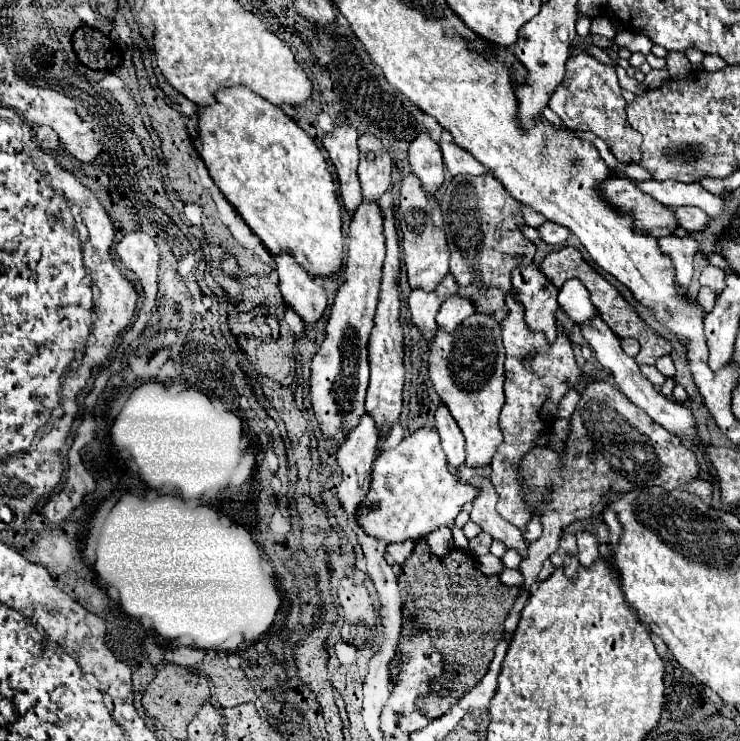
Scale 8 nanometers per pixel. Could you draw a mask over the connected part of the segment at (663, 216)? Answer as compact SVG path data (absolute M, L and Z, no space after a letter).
M608 178L598 190L602 190L602 198L614 202L614 206L634 218L634 230L638 230L638 234L670 236L672 230L676 230L672 212L652 196L640 192L628 178Z

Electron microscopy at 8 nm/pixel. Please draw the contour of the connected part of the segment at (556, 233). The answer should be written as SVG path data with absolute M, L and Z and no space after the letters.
M544 222L544 224L538 228L538 234L540 234L540 238L542 238L546 244L560 246L560 244L570 236L570 230L566 230L564 226L558 226L556 222Z

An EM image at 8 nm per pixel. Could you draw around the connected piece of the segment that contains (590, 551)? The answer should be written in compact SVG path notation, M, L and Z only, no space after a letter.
M578 532L576 538L578 538L578 550L580 550L580 564L590 566L592 562L598 560L598 542L590 532Z

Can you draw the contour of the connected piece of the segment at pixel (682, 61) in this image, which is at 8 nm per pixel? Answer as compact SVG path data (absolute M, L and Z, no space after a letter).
M670 52L668 54L668 72L672 78L676 80L682 80L690 74L692 66L688 62L688 58L684 56L684 52Z

